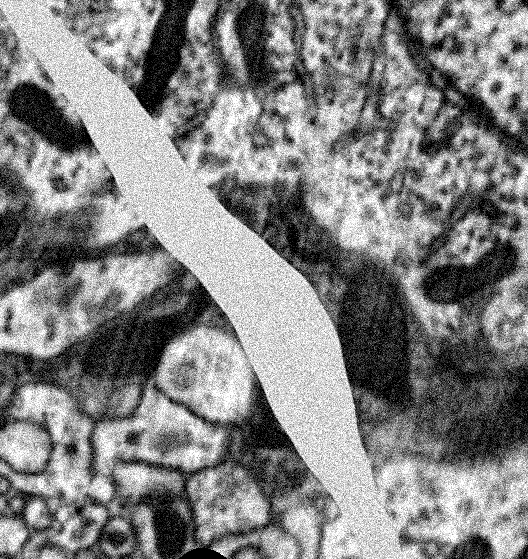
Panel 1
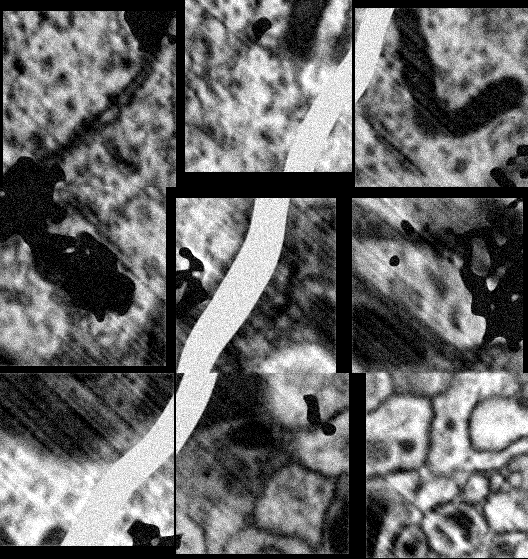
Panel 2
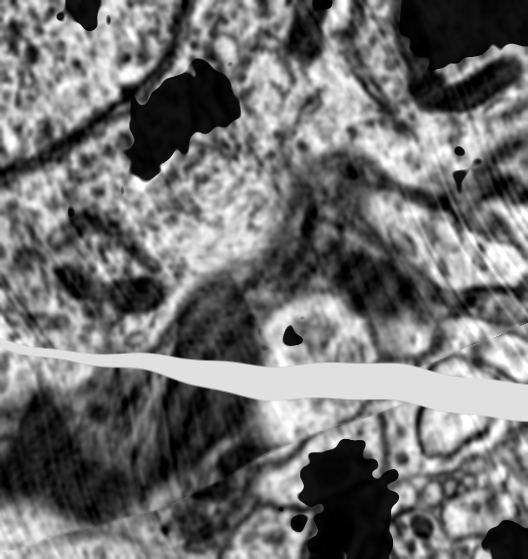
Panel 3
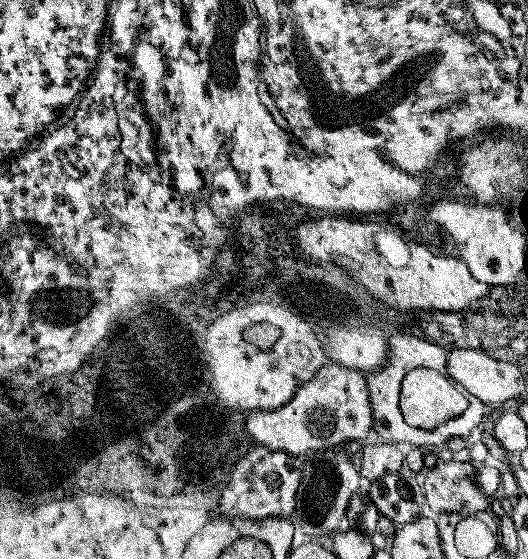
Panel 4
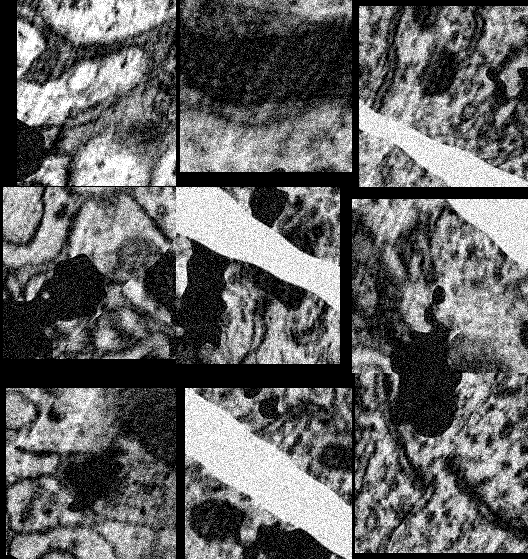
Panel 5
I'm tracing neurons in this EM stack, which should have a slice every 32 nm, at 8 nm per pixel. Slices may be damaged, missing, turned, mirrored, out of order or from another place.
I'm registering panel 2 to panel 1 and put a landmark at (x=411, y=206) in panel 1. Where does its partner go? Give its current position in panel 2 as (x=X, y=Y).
(x=138, y=210)

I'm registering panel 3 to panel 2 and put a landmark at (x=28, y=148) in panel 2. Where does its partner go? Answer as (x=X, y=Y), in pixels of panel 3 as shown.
(x=34, y=137)

